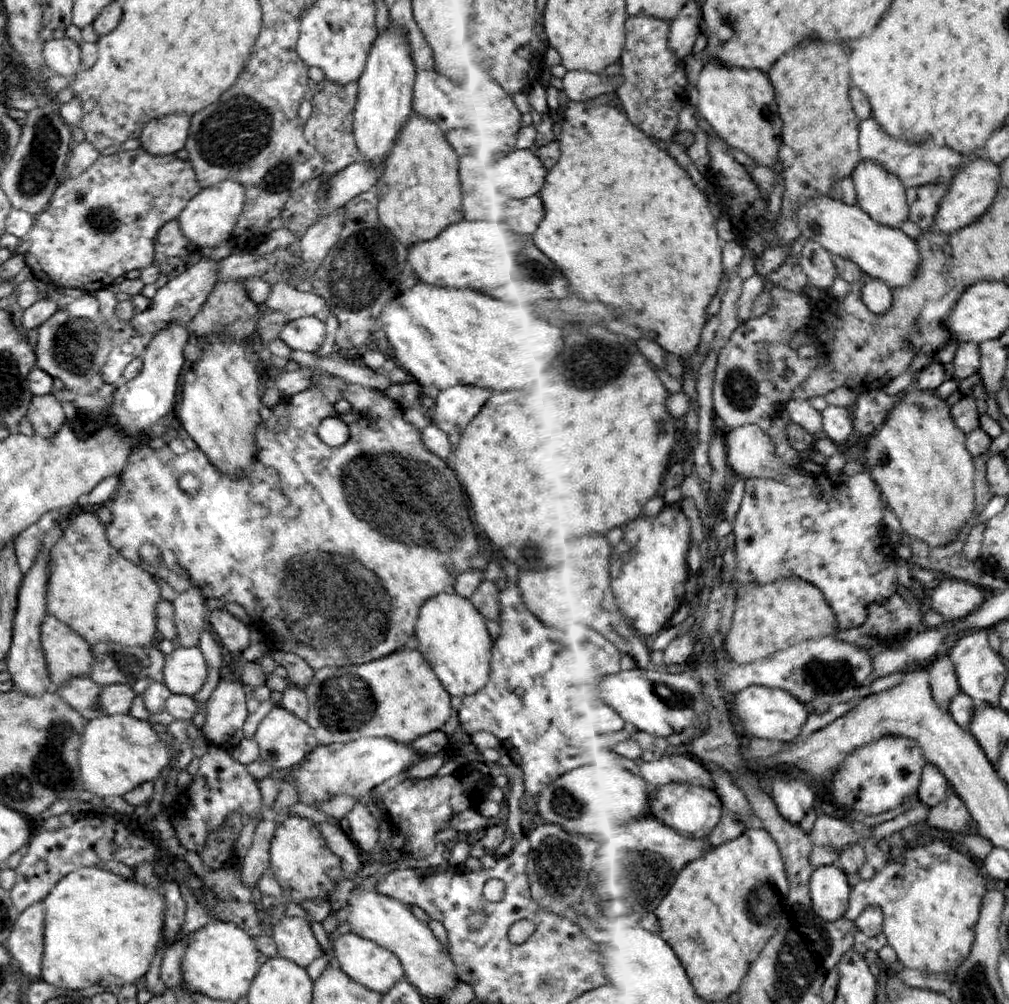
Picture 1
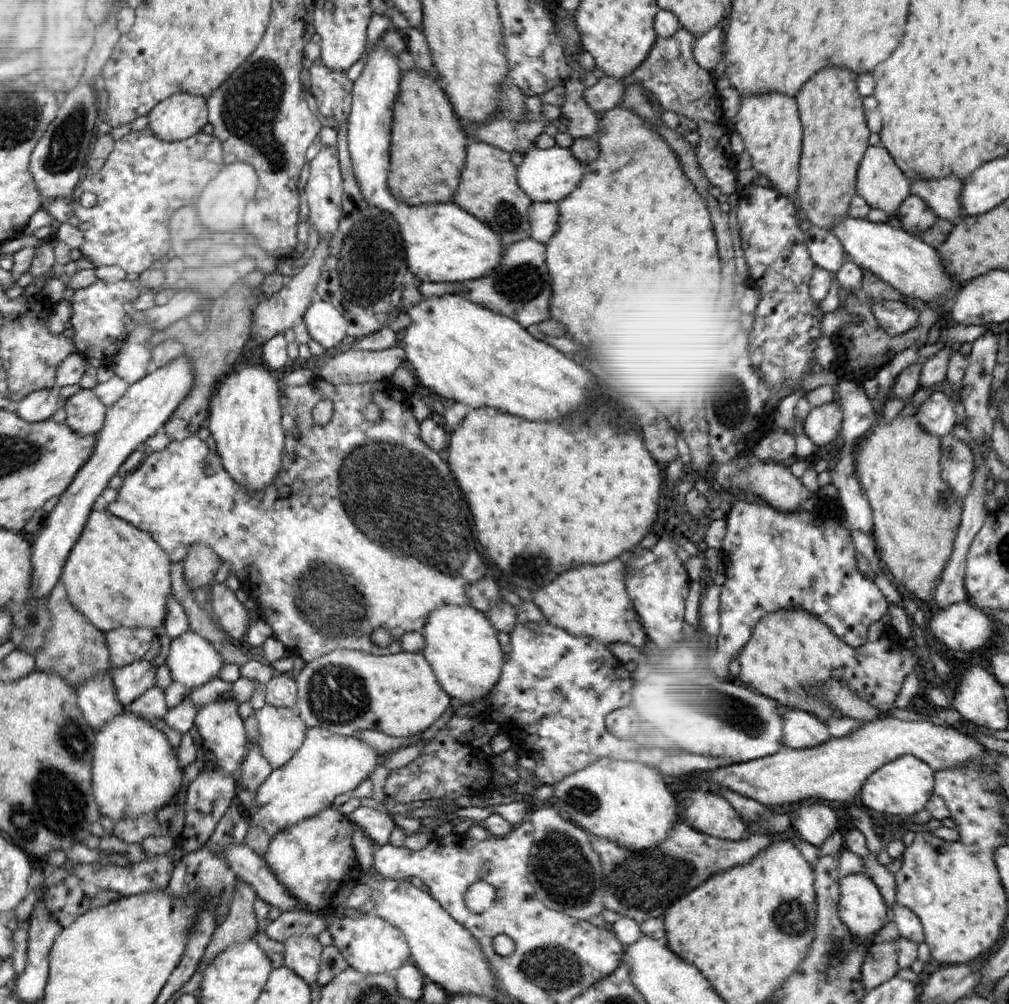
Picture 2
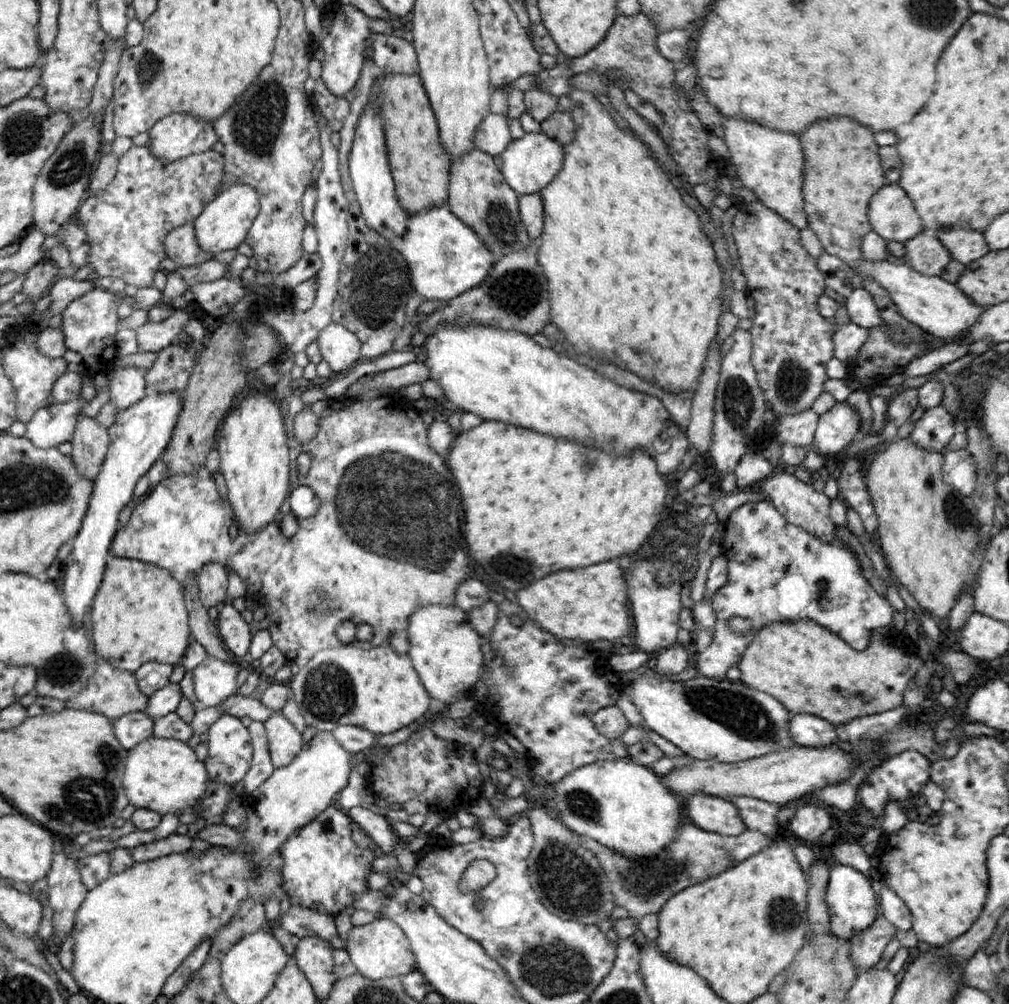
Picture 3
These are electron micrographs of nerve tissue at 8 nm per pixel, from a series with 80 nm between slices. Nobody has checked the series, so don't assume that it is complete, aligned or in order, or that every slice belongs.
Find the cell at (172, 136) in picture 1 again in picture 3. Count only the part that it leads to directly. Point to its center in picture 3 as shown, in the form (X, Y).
(176, 137)

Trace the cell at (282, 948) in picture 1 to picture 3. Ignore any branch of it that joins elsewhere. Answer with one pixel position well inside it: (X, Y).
(312, 955)

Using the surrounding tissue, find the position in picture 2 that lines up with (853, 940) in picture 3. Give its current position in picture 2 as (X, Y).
(870, 955)

